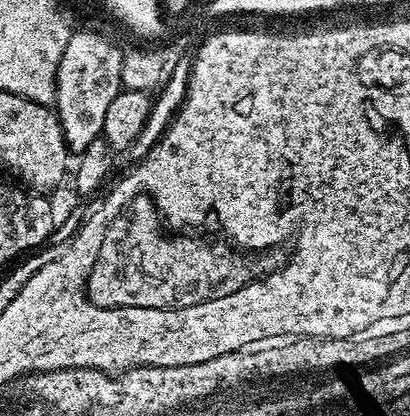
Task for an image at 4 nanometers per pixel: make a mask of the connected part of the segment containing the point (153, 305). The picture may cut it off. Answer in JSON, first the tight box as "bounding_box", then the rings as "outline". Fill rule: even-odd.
{"bounding_box":[81,189,283,315],"outline":[[[141,189],[129,196],[123,204],[118,205],[107,227],[101,225],[101,237],[99,247],[93,255],[91,267],[83,273],[83,287],[81,287],[81,299],[93,309],[93,311],[141,311],[149,313],[165,313],[171,315],[171,305],[175,305],[175,311],[183,309],[196,309],[216,301],[223,301],[223,295],[237,289],[237,285],[243,285],[249,279],[257,279],[257,287],[267,285],[273,275],[279,273],[279,265],[283,263],[283,253],[267,253],[257,257],[241,257],[231,255],[229,251],[229,228],[222,223],[221,215],[215,211],[215,249],[203,249],[191,241],[165,241],[157,235],[155,225],[155,195],[149,189]]]}

